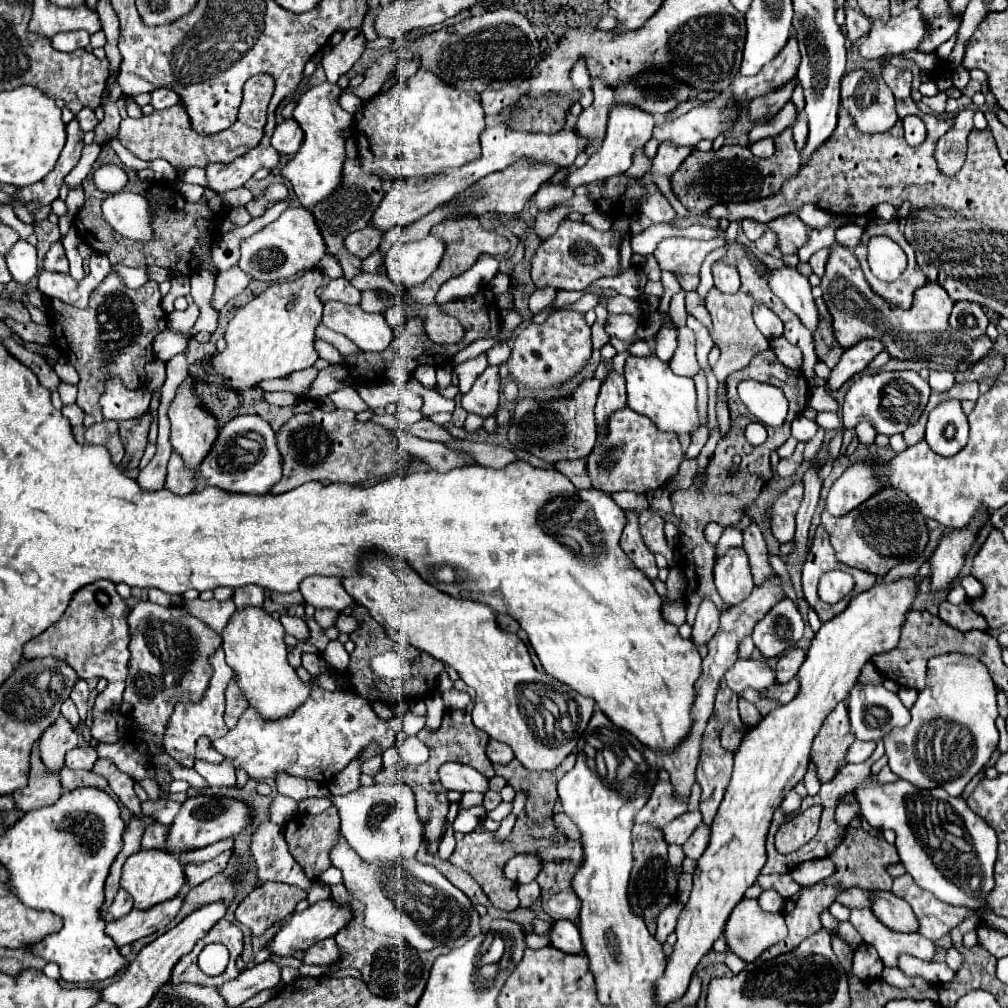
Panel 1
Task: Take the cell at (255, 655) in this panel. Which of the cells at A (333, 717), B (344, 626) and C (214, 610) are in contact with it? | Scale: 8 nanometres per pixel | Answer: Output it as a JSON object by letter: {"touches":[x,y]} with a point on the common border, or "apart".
{"A":{"touches":[284,715]},"B":"apart","C":{"touches":[226,621]}}

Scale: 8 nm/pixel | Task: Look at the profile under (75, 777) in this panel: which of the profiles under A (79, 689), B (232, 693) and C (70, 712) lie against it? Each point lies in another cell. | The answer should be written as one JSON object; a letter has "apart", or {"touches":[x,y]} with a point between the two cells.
{"A":"apart","B":"apart","C":"apart"}

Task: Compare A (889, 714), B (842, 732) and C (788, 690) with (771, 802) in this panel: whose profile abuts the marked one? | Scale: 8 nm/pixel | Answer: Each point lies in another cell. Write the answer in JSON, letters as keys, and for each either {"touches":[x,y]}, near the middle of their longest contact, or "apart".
{"A":{"touches":[849,691]},"B":{"touches":[820,727]},"C":{"touches":[797,692]}}

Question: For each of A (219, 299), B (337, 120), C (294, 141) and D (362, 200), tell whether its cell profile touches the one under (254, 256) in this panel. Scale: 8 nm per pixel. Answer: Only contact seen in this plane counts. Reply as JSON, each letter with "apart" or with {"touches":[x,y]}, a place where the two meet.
{"A":{"touches":[244,271]},"B":{"touches":[302,205]},"C":"apart","D":{"touches":[319,231]}}

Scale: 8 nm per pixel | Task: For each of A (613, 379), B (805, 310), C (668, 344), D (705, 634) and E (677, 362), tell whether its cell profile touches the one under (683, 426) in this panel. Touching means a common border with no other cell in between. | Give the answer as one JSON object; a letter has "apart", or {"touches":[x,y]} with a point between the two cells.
{"A":{"touches":[625,388]},"B":"apart","C":{"touches":[660,358]},"D":"apart","E":{"touches":[676,373]}}

